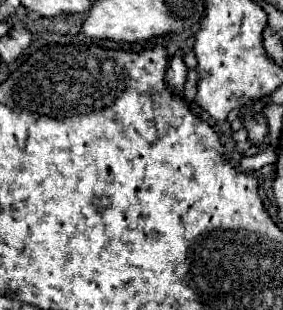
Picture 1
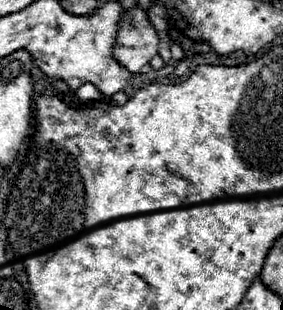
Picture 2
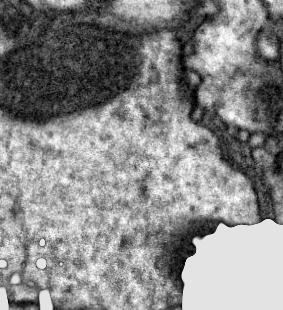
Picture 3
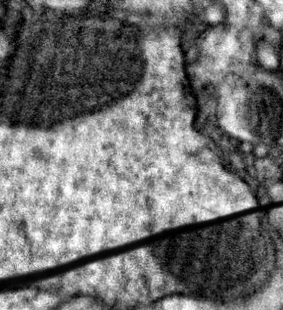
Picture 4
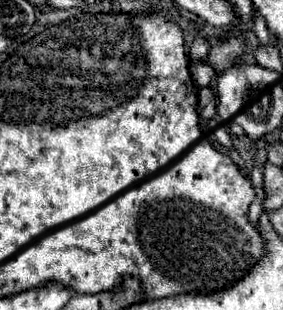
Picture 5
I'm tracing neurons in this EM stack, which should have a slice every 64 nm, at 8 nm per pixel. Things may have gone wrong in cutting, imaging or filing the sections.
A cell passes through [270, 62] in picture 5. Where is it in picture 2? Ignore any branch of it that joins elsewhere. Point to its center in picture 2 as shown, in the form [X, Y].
[78, 3]

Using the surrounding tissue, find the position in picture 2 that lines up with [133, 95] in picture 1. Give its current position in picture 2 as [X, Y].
[85, 154]

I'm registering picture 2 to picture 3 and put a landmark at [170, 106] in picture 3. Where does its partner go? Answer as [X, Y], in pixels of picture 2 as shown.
[107, 122]

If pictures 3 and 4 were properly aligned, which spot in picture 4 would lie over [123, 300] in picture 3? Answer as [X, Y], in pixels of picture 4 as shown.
[120, 288]

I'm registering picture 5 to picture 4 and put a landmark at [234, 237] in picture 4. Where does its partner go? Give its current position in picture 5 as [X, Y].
[231, 238]

